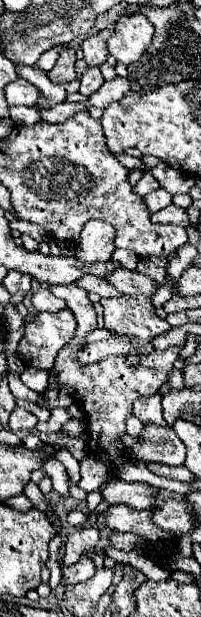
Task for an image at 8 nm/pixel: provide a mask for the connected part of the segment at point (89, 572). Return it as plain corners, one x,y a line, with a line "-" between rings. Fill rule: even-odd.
81,556
79,562
71,566
63,566
63,578
65,584
79,584
83,580
89,580
95,574
95,566
89,556

